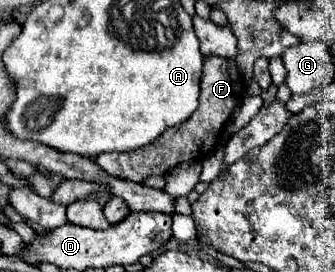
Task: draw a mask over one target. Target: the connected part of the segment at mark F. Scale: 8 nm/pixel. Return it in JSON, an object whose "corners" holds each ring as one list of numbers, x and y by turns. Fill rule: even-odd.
{"corners":[[205,56,197,112,185,124,181,124,177,128,169,128,153,144,149,144,145,148,139,148,133,152,123,152,123,154,105,152,105,154,97,156,95,158,97,166,113,178,143,184,145,178,149,178,153,174,165,174,165,172,169,172,169,168,175,168,183,162,203,160,217,146,219,136,221,136,223,128,227,126,225,122,229,122,233,110,241,104,243,88,245,88,245,82,235,66,235,60,219,58,219,56]]}

